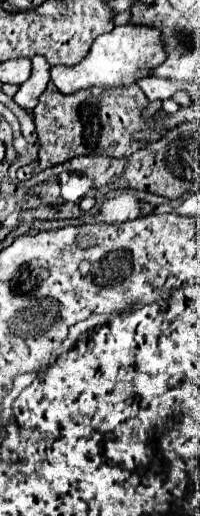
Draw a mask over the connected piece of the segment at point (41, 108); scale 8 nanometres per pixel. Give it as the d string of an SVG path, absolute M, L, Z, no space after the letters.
M48 82L38 106L33 109L40 142L38 158L18 170L18 180L28 180L32 174L56 164L64 164L76 156L102 154L126 158L132 152L144 148L146 144L136 144L132 134L150 124L142 120L142 110L146 106L148 100L136 84L124 88L86 88L64 96L52 82Z

